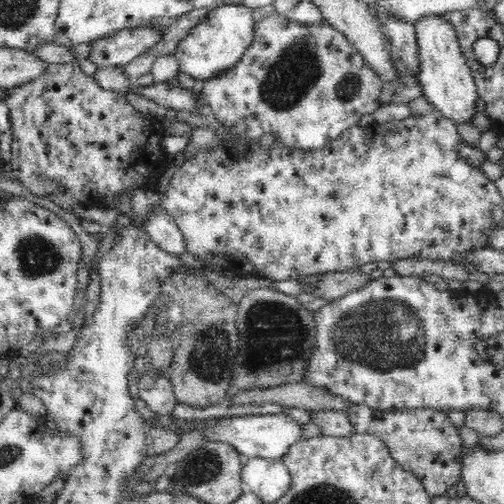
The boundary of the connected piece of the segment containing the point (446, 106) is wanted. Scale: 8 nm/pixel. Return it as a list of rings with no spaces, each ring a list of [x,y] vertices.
[[[426,14],[414,22],[418,43],[418,75],[422,94],[435,108],[455,122],[468,122],[476,112],[477,86],[458,40],[455,28],[442,14]]]

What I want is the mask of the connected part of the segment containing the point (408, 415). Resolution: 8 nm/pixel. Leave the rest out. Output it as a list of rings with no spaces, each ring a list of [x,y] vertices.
[[[354,403],[348,408],[342,408],[342,411],[352,425],[352,433],[378,437],[387,446],[389,454],[396,461],[396,465],[404,471],[416,475],[416,479],[420,480],[420,483],[424,485],[424,491],[428,492],[429,495],[444,495],[450,487],[461,480],[460,463],[456,463],[456,459],[463,455],[462,438],[460,438],[456,427],[448,421],[442,411],[420,407],[398,412],[382,412],[362,403]]]

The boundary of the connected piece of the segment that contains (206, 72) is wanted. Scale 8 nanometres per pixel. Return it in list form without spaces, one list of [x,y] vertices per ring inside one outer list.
[[[222,5],[215,9],[208,9],[204,20],[200,20],[194,28],[178,43],[174,57],[179,64],[180,73],[195,78],[202,83],[208,78],[227,71],[236,64],[240,57],[250,48],[254,38],[253,9],[244,5]]]

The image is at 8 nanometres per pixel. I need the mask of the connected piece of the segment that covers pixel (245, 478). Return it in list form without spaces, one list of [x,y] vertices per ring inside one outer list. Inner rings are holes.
[[[249,458],[242,466],[240,478],[245,489],[254,493],[262,502],[276,502],[290,485],[290,475],[284,463],[280,460]]]

